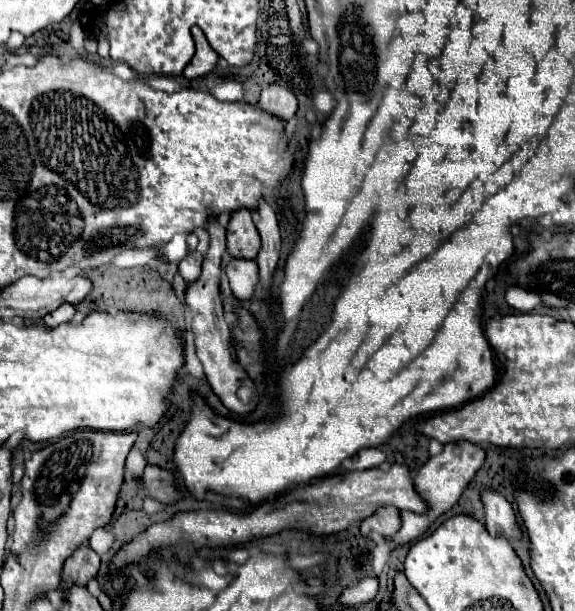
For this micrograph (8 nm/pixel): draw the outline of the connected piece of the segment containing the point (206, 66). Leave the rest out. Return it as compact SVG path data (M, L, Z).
M193 26L191 34L195 40L195 54L183 72L185 78L197 78L197 76L209 74L215 68L217 58L219 58L217 52L211 48L211 44L205 40L205 34L201 32L201 28Z

